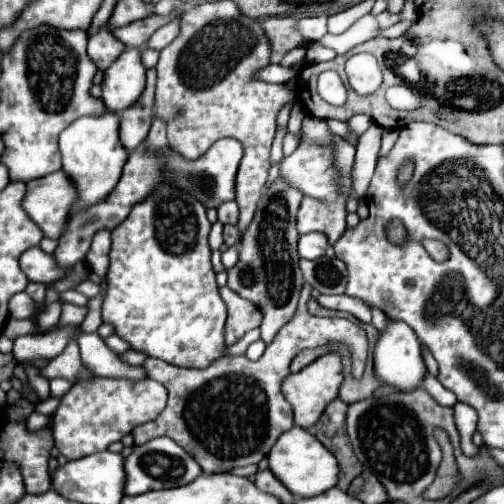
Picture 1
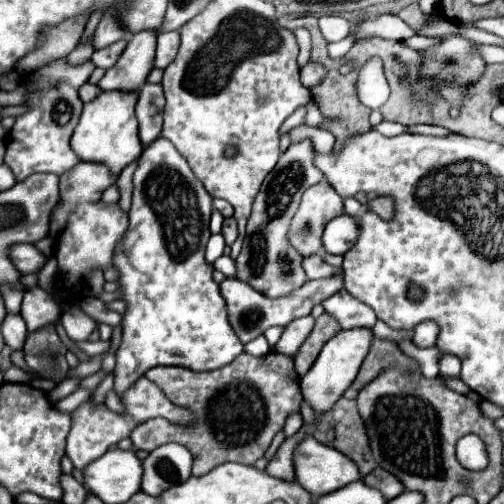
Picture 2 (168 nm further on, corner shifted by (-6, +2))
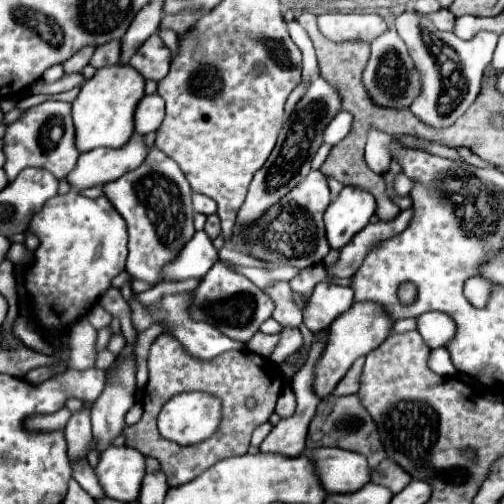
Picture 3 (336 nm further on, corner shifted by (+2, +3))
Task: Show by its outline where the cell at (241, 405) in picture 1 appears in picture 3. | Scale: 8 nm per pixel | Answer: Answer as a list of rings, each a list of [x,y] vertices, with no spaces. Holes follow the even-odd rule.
[[[158,336],[150,346],[148,356],[148,384],[142,396],[144,414],[140,422],[126,426],[122,430],[122,436],[126,438],[126,446],[136,448],[138,452],[152,456],[162,464],[162,468],[168,472],[170,486],[180,486],[200,476],[204,470],[208,470],[222,458],[246,454],[254,428],[268,422],[268,418],[274,414],[274,406],[282,390],[284,382],[278,366],[264,360],[262,356],[256,356],[254,352],[232,350],[226,352],[224,356],[216,356],[216,360],[212,362],[200,364],[198,360],[188,360],[180,344],[176,344],[172,336]],[[182,392],[206,392],[222,400],[222,422],[218,432],[214,432],[208,440],[192,446],[180,446],[172,440],[164,440],[156,428],[156,416],[160,408],[172,396]],[[248,396],[254,396],[256,400],[254,408],[246,406]]]

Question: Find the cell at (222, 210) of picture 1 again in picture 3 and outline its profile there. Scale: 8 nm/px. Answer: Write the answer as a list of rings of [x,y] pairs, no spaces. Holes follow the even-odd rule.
[[[194,194],[192,200],[194,200],[194,210],[196,212],[202,212],[206,216],[208,214],[216,214],[216,202],[212,198],[208,198],[204,194]]]

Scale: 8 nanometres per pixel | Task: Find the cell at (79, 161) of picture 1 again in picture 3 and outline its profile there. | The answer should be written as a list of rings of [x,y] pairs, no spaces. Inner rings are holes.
[[[106,66],[86,80],[78,98],[72,102],[72,118],[76,128],[76,148],[80,152],[94,150],[98,146],[122,148],[134,134],[134,108],[144,96],[144,78],[132,66]]]

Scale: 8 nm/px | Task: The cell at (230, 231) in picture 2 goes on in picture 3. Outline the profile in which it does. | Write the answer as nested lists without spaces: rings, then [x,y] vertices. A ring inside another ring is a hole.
[[[212,214],[212,216],[208,216],[204,232],[206,232],[206,234],[212,238],[212,240],[220,236],[220,218],[218,218],[218,214]]]

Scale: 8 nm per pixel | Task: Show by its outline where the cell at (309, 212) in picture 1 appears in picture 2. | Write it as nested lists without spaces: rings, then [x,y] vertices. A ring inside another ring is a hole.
[[[328,181],[312,185],[304,191],[302,203],[290,221],[288,241],[302,257],[322,251],[324,225],[342,211],[342,197],[328,185]]]

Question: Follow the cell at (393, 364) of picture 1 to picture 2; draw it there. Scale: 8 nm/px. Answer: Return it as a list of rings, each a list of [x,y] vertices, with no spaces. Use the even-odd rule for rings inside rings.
[[[422,321],[416,329],[414,329],[414,345],[418,347],[432,347],[436,345],[436,339],[438,339],[438,333],[440,333],[440,327],[434,325],[434,321]]]

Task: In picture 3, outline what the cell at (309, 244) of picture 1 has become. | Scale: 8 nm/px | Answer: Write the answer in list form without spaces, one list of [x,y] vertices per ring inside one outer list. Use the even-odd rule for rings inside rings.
[[[344,188],[336,200],[326,208],[326,240],[332,250],[344,248],[374,214],[372,194],[360,188]]]

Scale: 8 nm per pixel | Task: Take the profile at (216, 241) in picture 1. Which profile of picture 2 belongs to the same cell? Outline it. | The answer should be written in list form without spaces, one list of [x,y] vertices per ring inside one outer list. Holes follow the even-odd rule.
[[[212,235],[208,241],[208,247],[206,247],[206,261],[212,265],[222,253],[224,253],[224,237]]]

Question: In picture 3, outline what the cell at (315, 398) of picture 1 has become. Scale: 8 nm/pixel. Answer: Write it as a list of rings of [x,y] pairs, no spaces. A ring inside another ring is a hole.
[[[354,302],[352,308],[344,316],[338,316],[332,322],[332,328],[328,330],[328,340],[326,340],[328,344],[324,346],[324,350],[318,356],[316,366],[314,366],[314,384],[312,384],[314,394],[320,400],[330,396],[332,390],[336,388],[336,384],[344,378],[348,368],[354,364],[354,360],[358,356],[366,356],[370,350],[380,346],[388,338],[390,328],[392,328],[392,322],[388,320],[388,314],[380,306]]]

